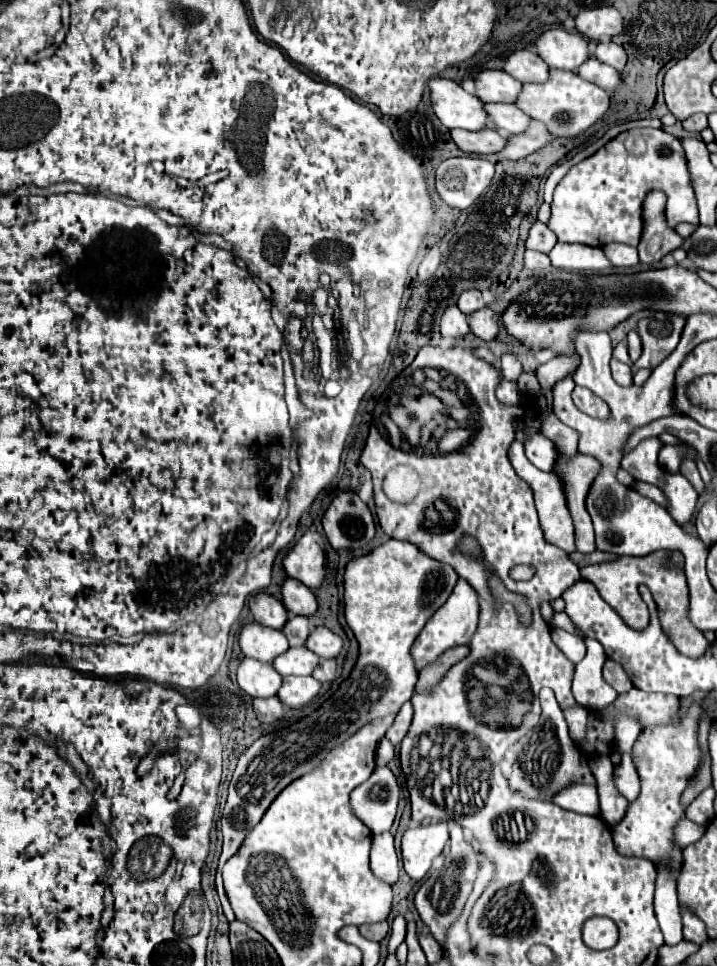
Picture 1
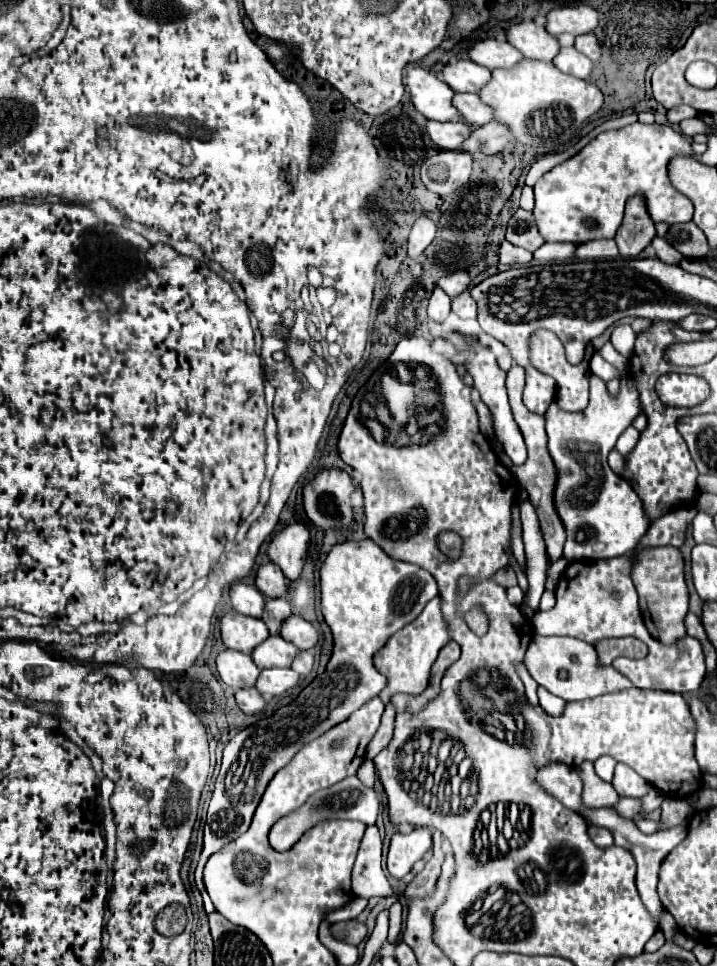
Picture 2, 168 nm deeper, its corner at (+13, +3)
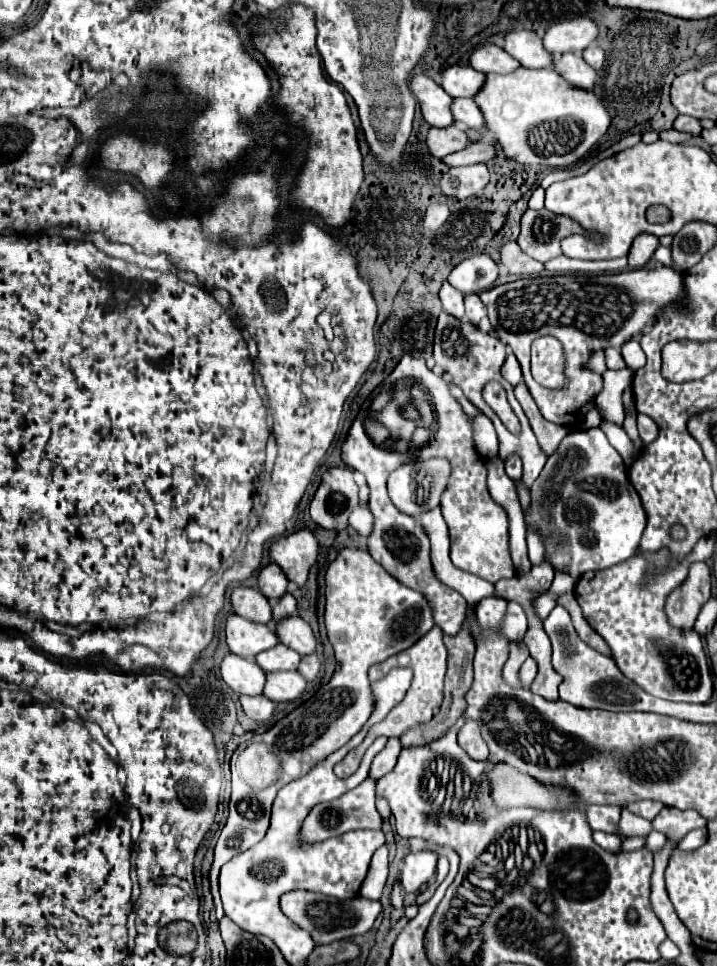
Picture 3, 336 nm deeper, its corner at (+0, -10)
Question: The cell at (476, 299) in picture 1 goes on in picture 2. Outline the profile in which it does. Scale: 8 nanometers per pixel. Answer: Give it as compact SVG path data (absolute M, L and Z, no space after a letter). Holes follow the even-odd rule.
M458 270L458 272L450 274L450 276L446 276L444 280L438 280L438 286L440 286L450 298L456 298L456 296L462 294L464 290L468 290L468 286L470 286L470 276L468 276L468 272Z

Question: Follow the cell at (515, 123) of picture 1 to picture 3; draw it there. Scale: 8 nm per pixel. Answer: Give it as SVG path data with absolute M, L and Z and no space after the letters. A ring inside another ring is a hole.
M453 99L451 113L453 113L453 119L457 123L463 123L469 129L483 129L485 127L483 125L483 113L475 105L473 99Z

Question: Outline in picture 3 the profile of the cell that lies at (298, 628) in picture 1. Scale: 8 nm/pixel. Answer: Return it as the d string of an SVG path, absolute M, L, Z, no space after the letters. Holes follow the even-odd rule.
M285 593L283 597L279 597L279 601L273 607L273 623L289 615L297 615L297 607L295 607L295 597L291 593Z

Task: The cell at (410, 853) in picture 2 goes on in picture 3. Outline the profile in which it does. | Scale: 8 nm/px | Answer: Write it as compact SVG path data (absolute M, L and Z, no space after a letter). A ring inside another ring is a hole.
M431 851L409 853L405 857L405 867L401 871L401 885L405 891L419 891L435 875L437 855Z

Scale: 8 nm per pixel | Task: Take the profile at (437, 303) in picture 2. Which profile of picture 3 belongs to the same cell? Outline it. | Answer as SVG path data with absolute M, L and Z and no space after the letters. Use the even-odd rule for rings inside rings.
M445 281L441 285L441 291L439 291L439 297L441 297L441 303L443 303L443 309L455 317L463 317L463 293L459 289L455 289L449 281Z

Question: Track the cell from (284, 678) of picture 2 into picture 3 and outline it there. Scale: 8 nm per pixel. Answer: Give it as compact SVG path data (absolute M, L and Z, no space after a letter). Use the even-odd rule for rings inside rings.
M277 671L267 673L267 683L263 695L271 701L293 701L297 699L307 687L307 681L297 671Z

